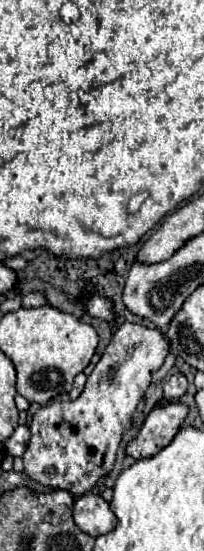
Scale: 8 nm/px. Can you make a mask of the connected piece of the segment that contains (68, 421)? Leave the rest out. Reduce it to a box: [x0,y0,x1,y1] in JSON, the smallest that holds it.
[23,322,169,496]

